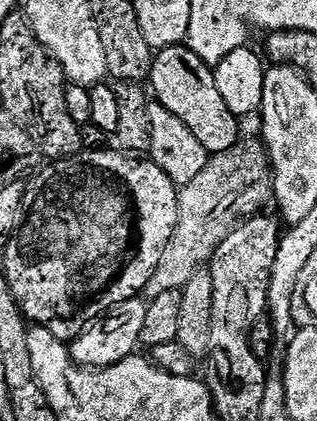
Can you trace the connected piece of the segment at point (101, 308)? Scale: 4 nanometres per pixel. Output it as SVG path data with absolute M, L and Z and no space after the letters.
M143 160L141 165L142 170L139 171L138 177L142 180L142 190L135 192L131 188L128 191L128 195L132 195L132 199L138 200L138 217L142 217L142 259L144 261L138 261L134 265L134 277L124 277L120 281L120 285L114 289L114 293L108 291L108 295L102 299L102 303L96 303L94 307L86 309L82 317L78 317L78 319L72 321L72 327L76 327L74 325L76 321L80 321L80 327L83 330L86 328L84 319L88 319L93 323L99 317L104 316L112 307L116 307L125 301L135 300L145 290L146 285L152 279L156 267L160 264L160 255L164 255L164 247L168 247L168 243L176 231L179 186L175 185L172 179L168 179L168 175L164 175L164 171L160 171L160 167L155 165L153 160Z

